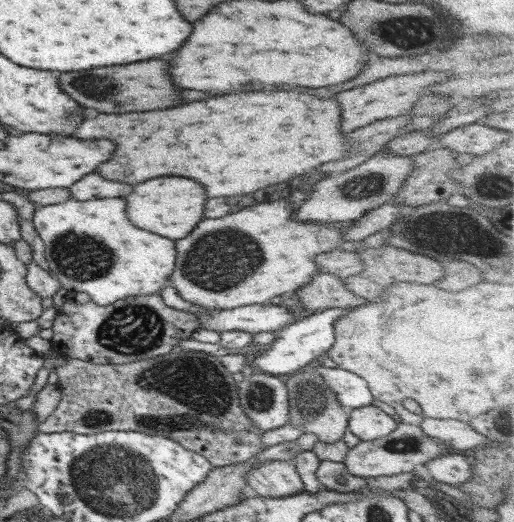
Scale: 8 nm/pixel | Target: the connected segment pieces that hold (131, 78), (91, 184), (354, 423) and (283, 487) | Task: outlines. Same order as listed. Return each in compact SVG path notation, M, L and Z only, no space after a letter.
M143 60L133 64L121 64L111 68L91 68L77 72L61 72L57 84L63 94L73 98L85 108L93 108L107 114L119 112L145 112L173 106L177 92L167 76L167 62L163 60Z
M87 174L69 187L69 196L75 200L91 200L91 198L121 198L131 192L131 186L109 182L99 178L97 174Z
M375 406L351 409L348 417L347 431L361 441L370 441L385 436L396 428L391 416L384 414Z
M273 460L251 467L245 473L250 494L262 497L284 497L303 490L293 462Z

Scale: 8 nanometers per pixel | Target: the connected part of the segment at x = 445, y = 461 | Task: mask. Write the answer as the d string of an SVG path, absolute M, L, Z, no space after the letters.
M451 451L450 454L433 458L423 464L427 474L436 482L459 486L471 477L470 465L463 456Z

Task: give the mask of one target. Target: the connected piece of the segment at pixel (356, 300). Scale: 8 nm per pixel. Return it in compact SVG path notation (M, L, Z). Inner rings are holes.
M315 273L307 283L295 290L305 313L312 314L327 308L351 308L365 303L363 297L345 288L345 282L333 274Z

